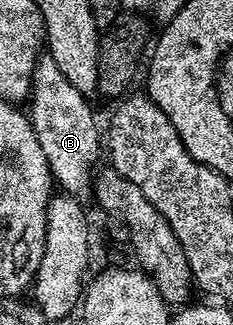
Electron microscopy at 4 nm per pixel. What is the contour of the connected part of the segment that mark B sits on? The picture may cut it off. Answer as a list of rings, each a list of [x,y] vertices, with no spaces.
[[[43,54],[35,61],[35,73],[31,79],[31,95],[29,119],[37,134],[37,142],[41,142],[41,150],[45,150],[47,165],[51,168],[54,181],[64,193],[76,198],[90,197],[93,192],[93,167],[98,165],[99,146],[101,150],[101,128],[95,121],[95,112],[91,109],[88,97],[65,74],[61,74],[61,66],[53,62],[49,54]]]

